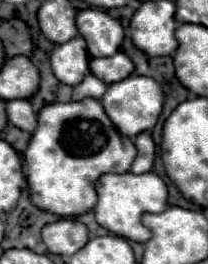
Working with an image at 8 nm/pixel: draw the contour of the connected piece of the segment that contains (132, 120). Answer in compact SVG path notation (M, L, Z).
M132 74L130 78L126 78L122 82L110 84L106 94L102 96L102 106L108 114L108 118L120 130L120 134L124 134L128 138L154 128L154 124L158 122L158 116L162 112L162 102L164 102L164 94L162 94L160 84L154 78L146 78L146 76L138 76L138 74Z

